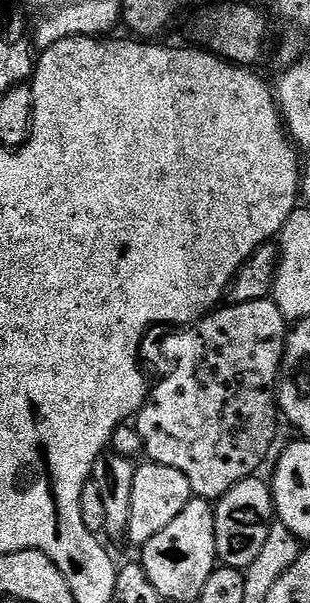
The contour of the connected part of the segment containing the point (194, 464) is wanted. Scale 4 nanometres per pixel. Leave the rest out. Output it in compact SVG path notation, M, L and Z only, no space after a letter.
M274 300L228 304L227 309L223 308L216 308L200 321L180 328L168 339L167 353L175 357L175 366L156 389L154 386L150 390L137 413L139 441L147 452L146 460L181 471L189 479L192 494L212 503L218 502L246 477L256 476L275 445L281 426L277 382L289 332L289 323Z

